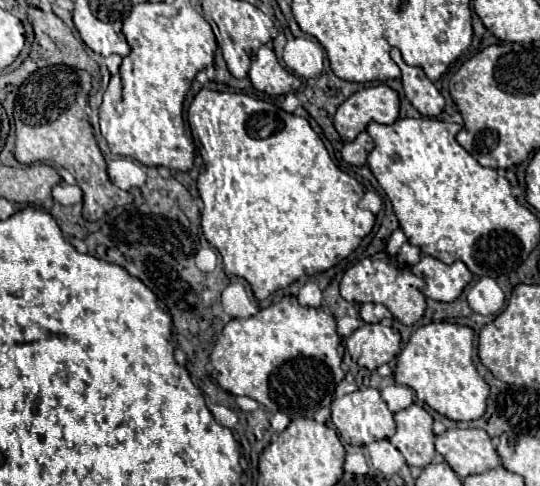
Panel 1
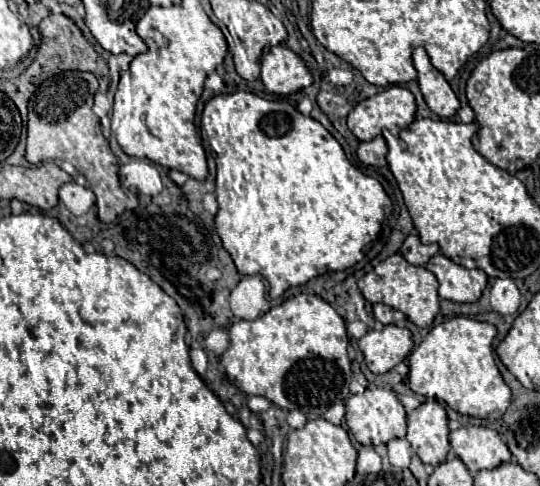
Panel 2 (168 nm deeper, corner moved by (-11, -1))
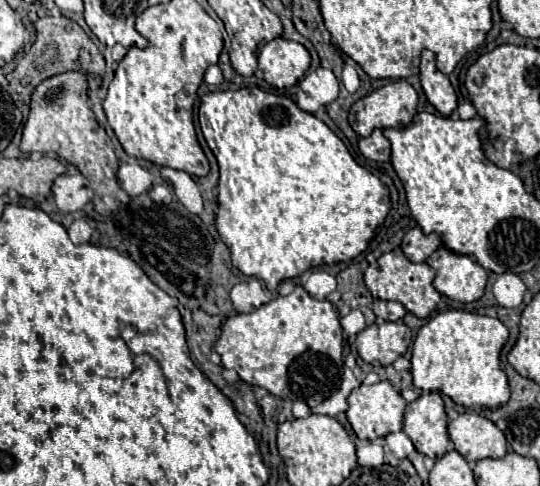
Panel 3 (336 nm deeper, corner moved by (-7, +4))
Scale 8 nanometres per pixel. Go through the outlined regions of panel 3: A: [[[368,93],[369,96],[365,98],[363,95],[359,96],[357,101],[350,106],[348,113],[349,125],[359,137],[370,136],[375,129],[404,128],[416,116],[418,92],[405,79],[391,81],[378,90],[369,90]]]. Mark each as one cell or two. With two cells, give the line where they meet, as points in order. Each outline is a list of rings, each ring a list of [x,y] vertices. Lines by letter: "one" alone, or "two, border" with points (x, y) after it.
A: one

